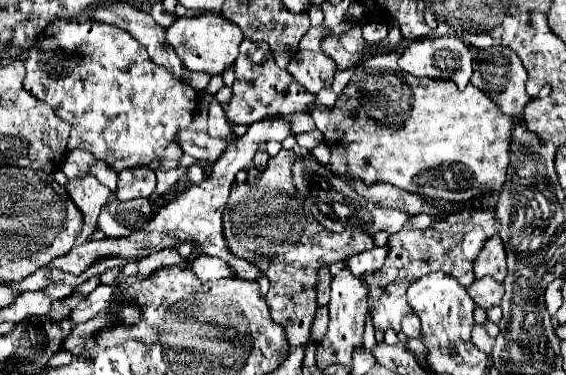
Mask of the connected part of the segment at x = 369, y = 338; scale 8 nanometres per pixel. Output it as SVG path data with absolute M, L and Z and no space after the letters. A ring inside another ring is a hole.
M370 314L366 316L364 334L363 334L363 346L366 350L371 351L371 349L377 344L375 339L375 330L372 324L372 319Z

